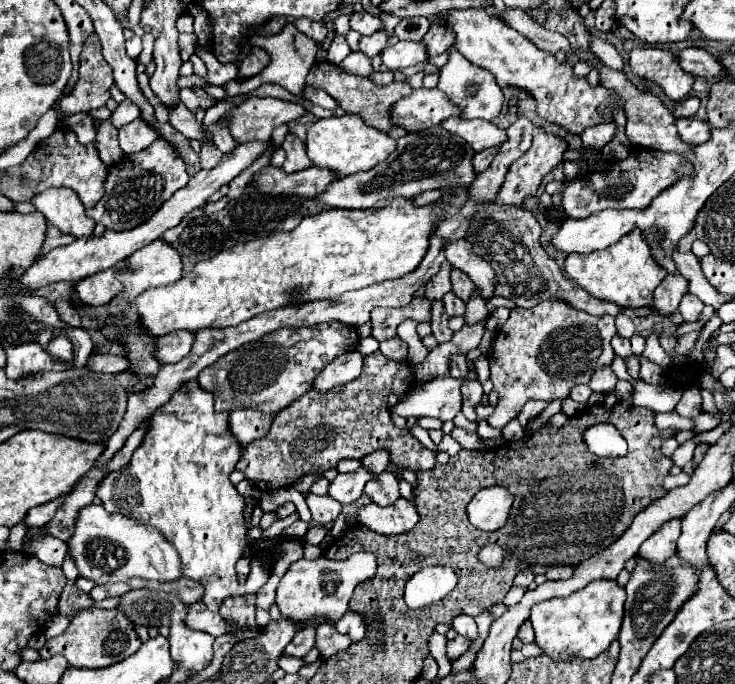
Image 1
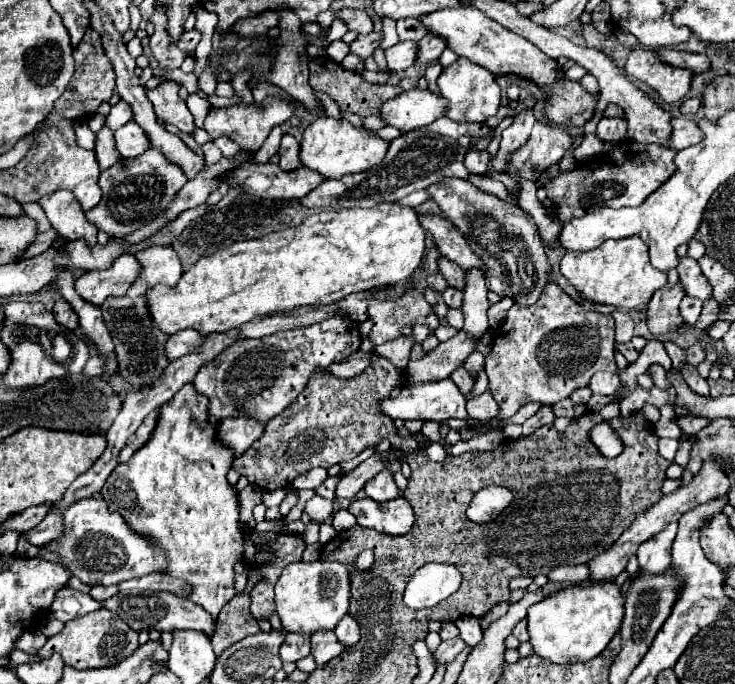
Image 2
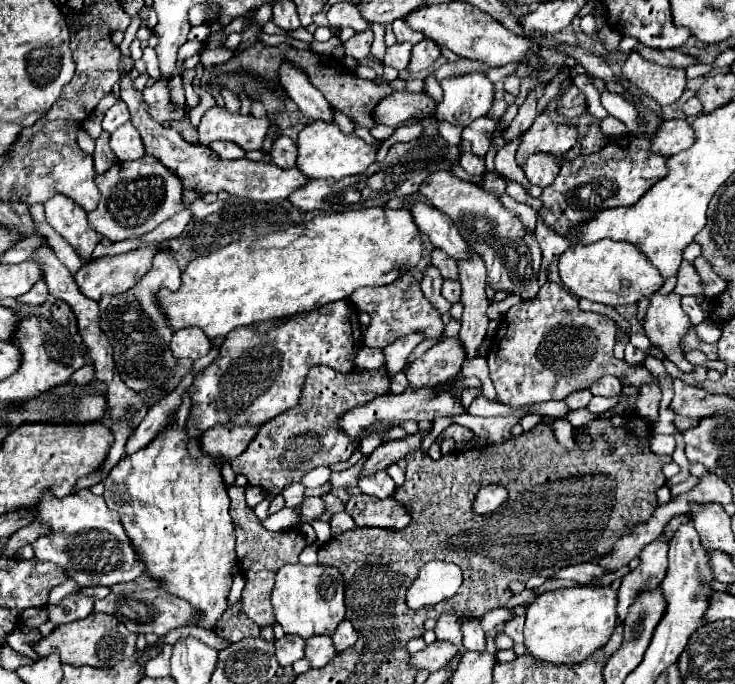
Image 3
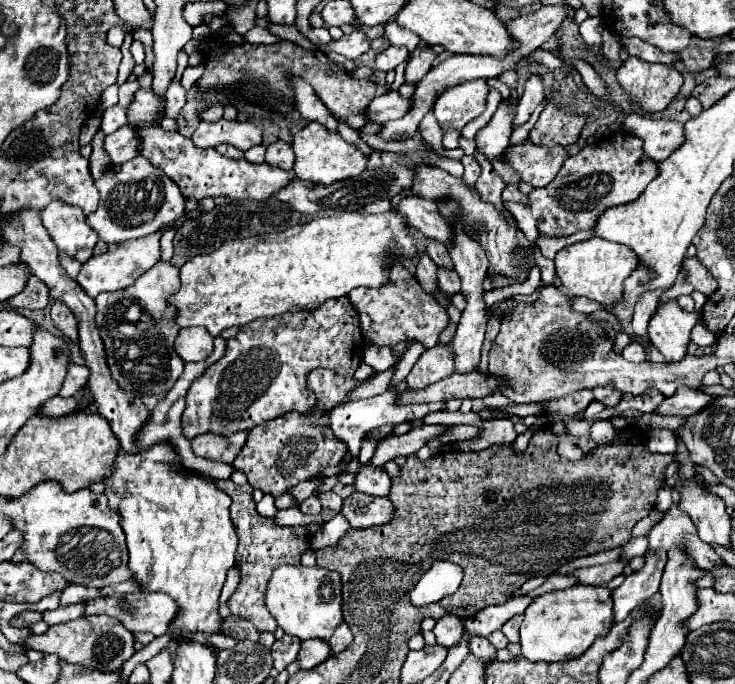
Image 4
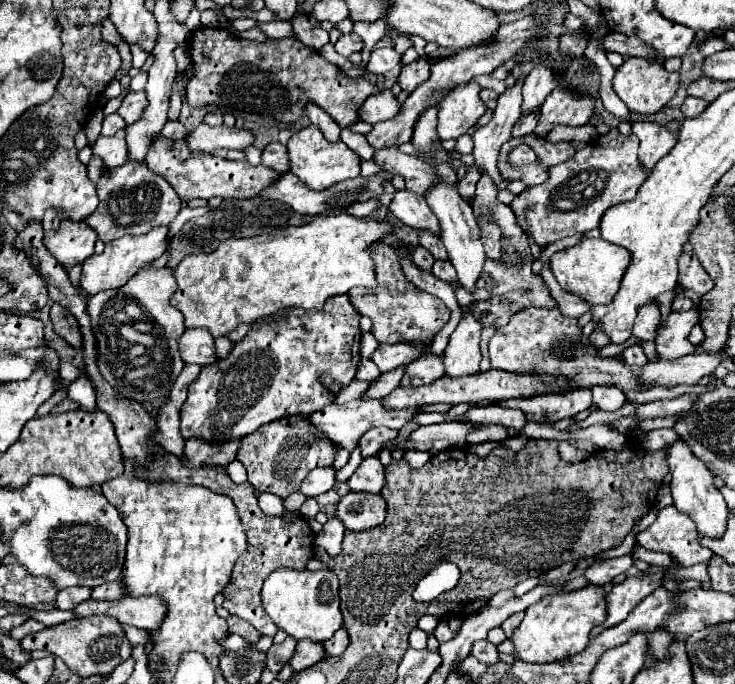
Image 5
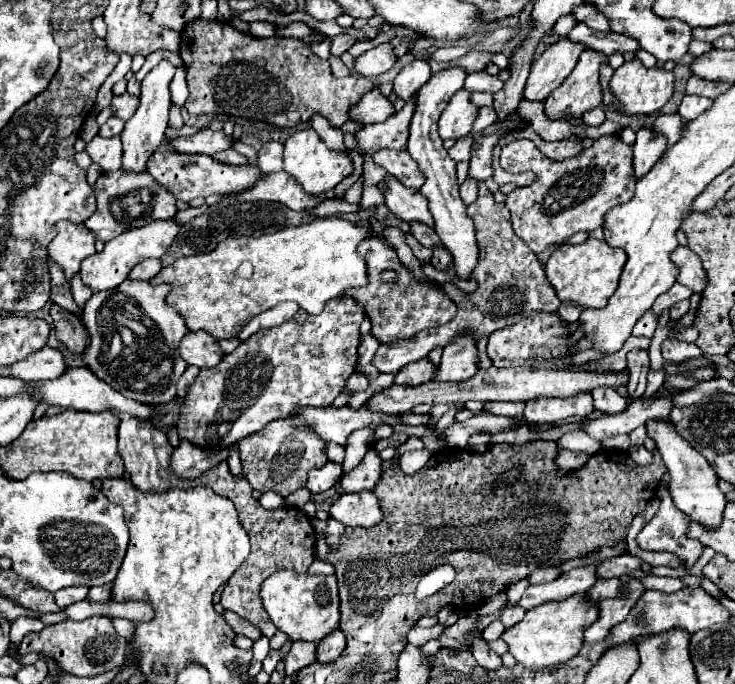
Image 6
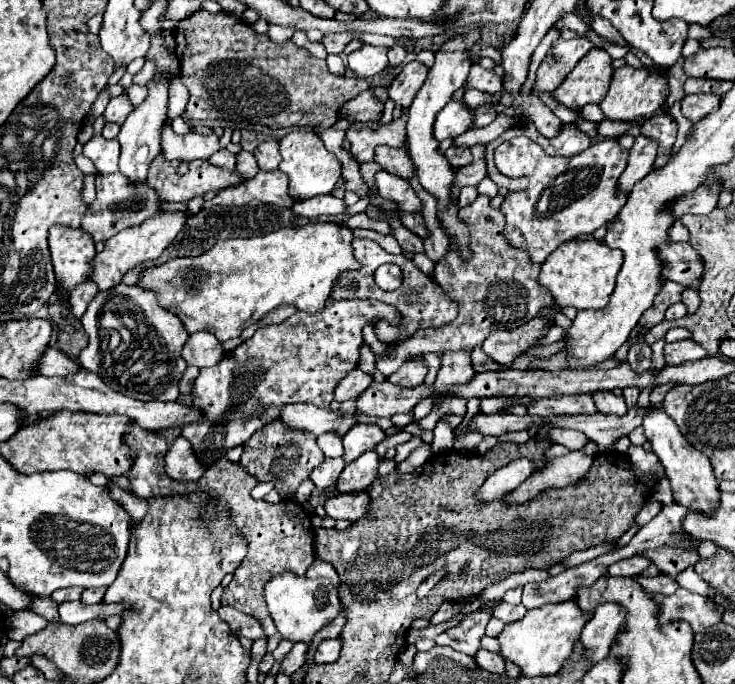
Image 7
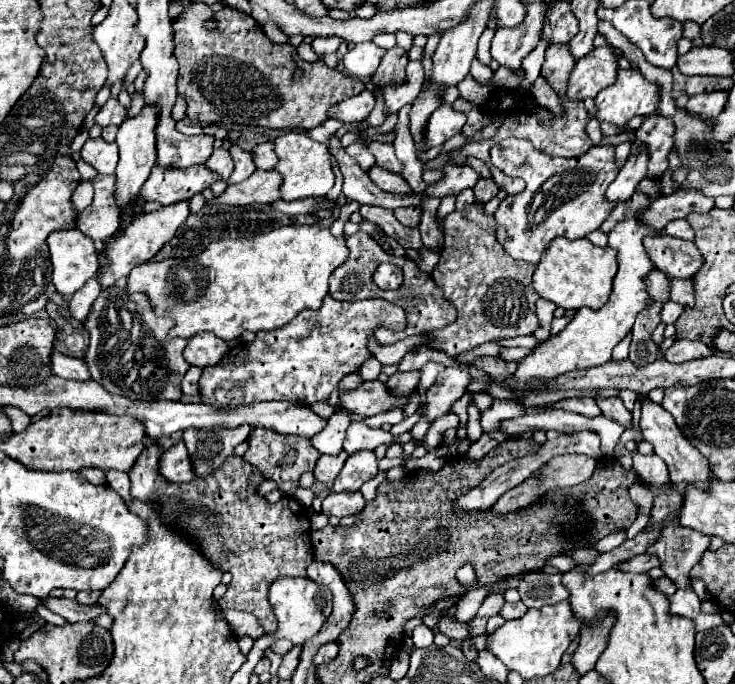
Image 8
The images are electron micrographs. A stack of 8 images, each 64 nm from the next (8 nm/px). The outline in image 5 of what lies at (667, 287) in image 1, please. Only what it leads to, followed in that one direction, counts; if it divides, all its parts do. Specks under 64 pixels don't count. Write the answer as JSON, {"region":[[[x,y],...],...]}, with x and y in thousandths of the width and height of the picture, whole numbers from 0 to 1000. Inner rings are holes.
{"region":[[[950,452],[936,456],[914,456],[903,468],[903,480],[893,485],[893,515],[898,523],[922,526],[936,518],[947,518],[947,506],[936,500],[936,488],[951,469]]]}

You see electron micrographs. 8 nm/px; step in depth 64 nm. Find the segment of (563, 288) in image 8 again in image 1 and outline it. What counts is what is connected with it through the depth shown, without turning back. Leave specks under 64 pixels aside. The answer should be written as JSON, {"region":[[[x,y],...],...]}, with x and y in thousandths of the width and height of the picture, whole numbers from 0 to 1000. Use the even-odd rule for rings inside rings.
{"region":[[[871,336],[857,339],[830,363],[811,365],[805,371],[774,371],[767,383],[767,401],[808,436],[835,442],[846,450],[884,447],[887,427],[909,404],[909,398],[901,389],[887,383],[884,363],[876,354]]]}

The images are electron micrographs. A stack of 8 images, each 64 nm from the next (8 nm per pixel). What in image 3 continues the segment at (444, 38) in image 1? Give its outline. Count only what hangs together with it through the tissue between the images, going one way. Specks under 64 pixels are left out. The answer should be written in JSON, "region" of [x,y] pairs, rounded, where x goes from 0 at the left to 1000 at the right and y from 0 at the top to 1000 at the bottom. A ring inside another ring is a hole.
{"region":[[[577,56],[574,61],[569,61],[561,70],[561,85],[558,85],[558,94],[555,94],[555,105],[569,108],[569,105],[580,102],[596,82],[599,82],[599,70],[588,58]]]}

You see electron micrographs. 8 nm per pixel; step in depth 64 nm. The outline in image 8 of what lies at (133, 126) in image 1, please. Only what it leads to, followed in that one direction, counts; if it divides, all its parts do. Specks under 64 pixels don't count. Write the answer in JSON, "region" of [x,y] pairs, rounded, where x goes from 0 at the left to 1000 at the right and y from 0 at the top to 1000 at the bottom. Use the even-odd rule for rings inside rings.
{"region":[[[139,202],[117,205],[112,213],[112,234],[128,243],[136,254],[155,254],[161,240],[161,216],[158,211],[147,211]]]}

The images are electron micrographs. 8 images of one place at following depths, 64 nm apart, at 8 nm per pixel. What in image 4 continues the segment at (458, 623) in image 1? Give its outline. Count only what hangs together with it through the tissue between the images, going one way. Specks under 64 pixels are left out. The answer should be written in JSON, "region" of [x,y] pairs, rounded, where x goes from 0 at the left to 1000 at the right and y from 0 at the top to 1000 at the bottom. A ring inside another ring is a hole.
{"region":[[[653,930],[639,933],[637,947],[639,947],[639,953],[642,953],[648,962],[653,962],[653,965],[661,965],[661,968],[675,965],[675,947],[672,947],[661,933],[653,933]]]}

